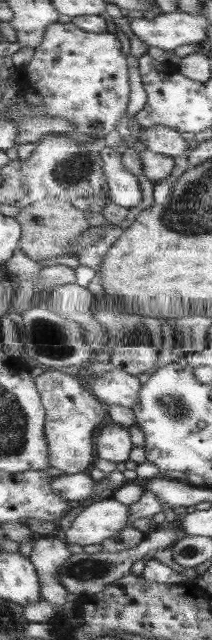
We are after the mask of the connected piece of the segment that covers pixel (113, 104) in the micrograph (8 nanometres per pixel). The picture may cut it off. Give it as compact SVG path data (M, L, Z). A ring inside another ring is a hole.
M55 22L47 26L44 40L39 47L35 48L33 59L26 66L27 79L35 90L32 94L24 94L21 100L31 107L42 107L45 114L49 117L62 117L68 119L74 125L74 131L85 133L91 139L103 139L109 133L117 131L117 123L125 117L127 107L129 107L129 61L123 55L121 41L116 34L89 33L74 23ZM100 121L104 130L95 132L91 130L91 123Z

